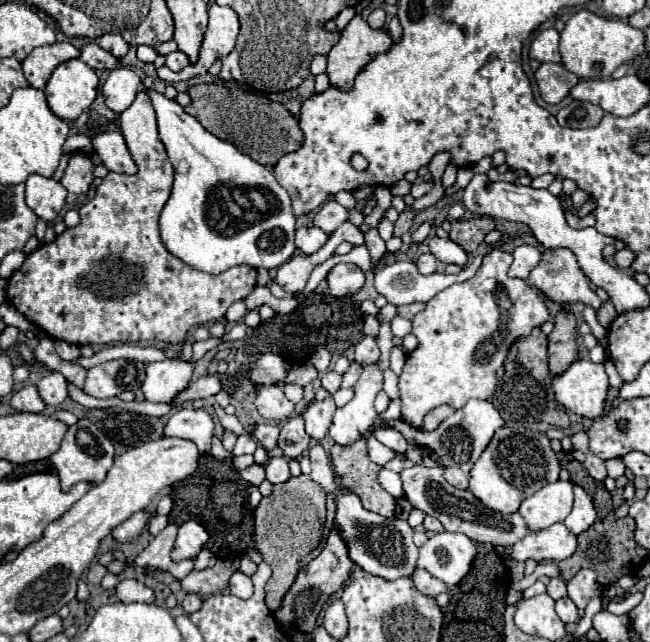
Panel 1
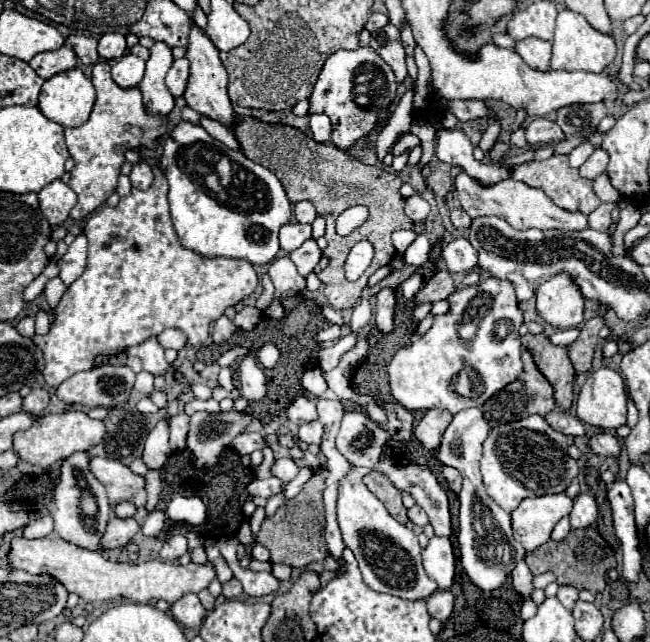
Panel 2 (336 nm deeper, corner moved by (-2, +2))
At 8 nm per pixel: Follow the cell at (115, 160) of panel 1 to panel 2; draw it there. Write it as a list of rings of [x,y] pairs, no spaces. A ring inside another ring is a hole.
[[[141,161],[139,165],[133,165],[129,179],[131,179],[135,189],[149,189],[151,183],[153,183],[153,171],[145,161]]]

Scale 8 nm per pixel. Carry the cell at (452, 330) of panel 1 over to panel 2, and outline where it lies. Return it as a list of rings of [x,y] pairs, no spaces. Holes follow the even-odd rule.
[[[489,277],[487,281],[481,281],[475,287],[463,287],[457,289],[449,297],[451,309],[447,315],[437,315],[433,327],[415,343],[409,347],[399,347],[393,361],[387,367],[391,393],[397,403],[401,403],[409,411],[425,411],[425,409],[447,409],[453,415],[467,407],[479,407],[483,405],[493,393],[503,389],[505,385],[513,383],[519,373],[523,371],[521,363],[521,339],[519,339],[519,327],[523,323],[523,313],[519,309],[515,289],[511,281],[501,281],[495,277]],[[457,373],[473,373],[473,397],[463,397],[455,391],[455,377]]]

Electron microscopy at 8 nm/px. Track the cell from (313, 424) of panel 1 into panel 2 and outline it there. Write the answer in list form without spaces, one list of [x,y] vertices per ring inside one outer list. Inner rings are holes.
[[[311,421],[311,423],[301,425],[301,429],[297,433],[297,439],[303,441],[303,443],[307,443],[307,445],[311,445],[311,443],[319,445],[321,443],[321,435],[323,435],[321,423],[319,421]]]

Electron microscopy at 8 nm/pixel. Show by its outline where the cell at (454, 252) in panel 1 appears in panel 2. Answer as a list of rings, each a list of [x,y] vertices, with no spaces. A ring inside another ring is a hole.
[[[453,239],[443,247],[441,255],[451,273],[467,273],[477,267],[477,251],[467,239]]]

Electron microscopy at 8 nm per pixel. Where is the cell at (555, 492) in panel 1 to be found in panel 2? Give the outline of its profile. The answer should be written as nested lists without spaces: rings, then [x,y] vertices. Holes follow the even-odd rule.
[[[541,495],[533,499],[523,499],[519,507],[511,513],[513,537],[523,543],[527,551],[537,549],[547,543],[555,523],[569,515],[573,501],[565,495]]]

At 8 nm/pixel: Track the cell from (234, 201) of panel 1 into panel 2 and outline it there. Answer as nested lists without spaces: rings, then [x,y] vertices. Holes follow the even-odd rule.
[[[181,121],[171,135],[165,139],[161,169],[169,183],[169,205],[173,227],[183,243],[183,247],[193,249],[205,257],[233,257],[247,259],[255,265],[267,265],[275,259],[279,251],[279,229],[289,223],[291,203],[285,195],[279,179],[259,163],[247,159],[241,151],[227,149],[221,141],[213,139],[203,127]],[[225,159],[225,171],[219,171],[219,163]],[[209,175],[221,175],[209,179]]]

